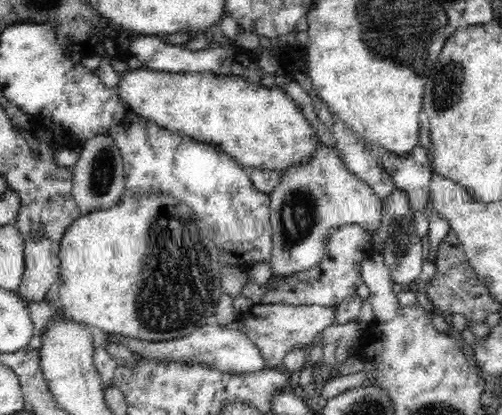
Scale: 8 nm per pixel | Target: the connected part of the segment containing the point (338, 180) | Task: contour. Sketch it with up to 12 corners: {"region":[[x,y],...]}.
{"region":[[318,140],[270,193],[275,276],[313,268],[332,229],[374,236],[381,201]]}

